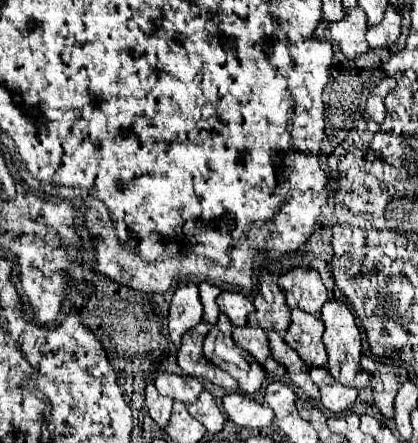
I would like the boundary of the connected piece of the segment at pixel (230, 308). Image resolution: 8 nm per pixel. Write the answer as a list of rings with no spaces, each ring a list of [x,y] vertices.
[[[223,291],[217,297],[217,305],[233,325],[247,325],[247,315],[253,311],[253,299],[239,291]]]

